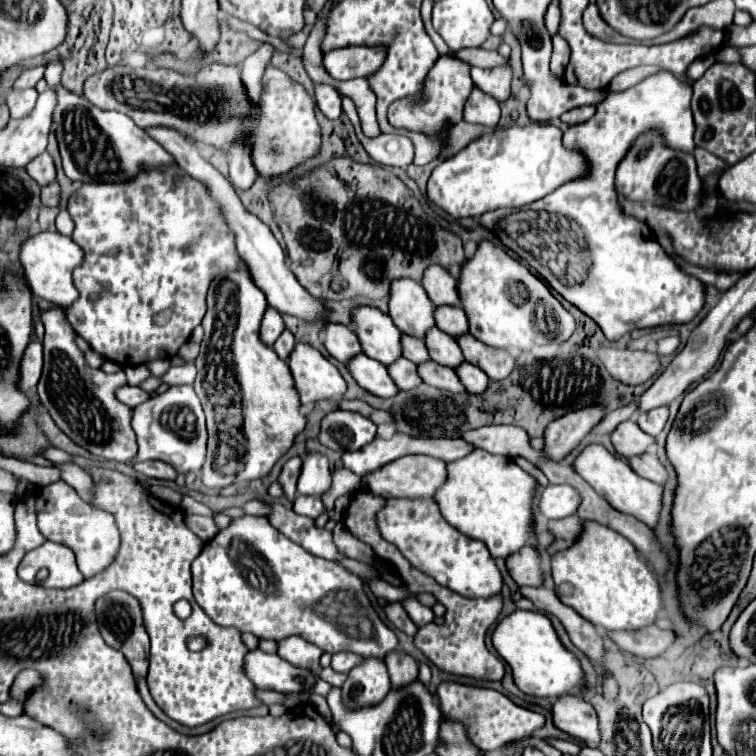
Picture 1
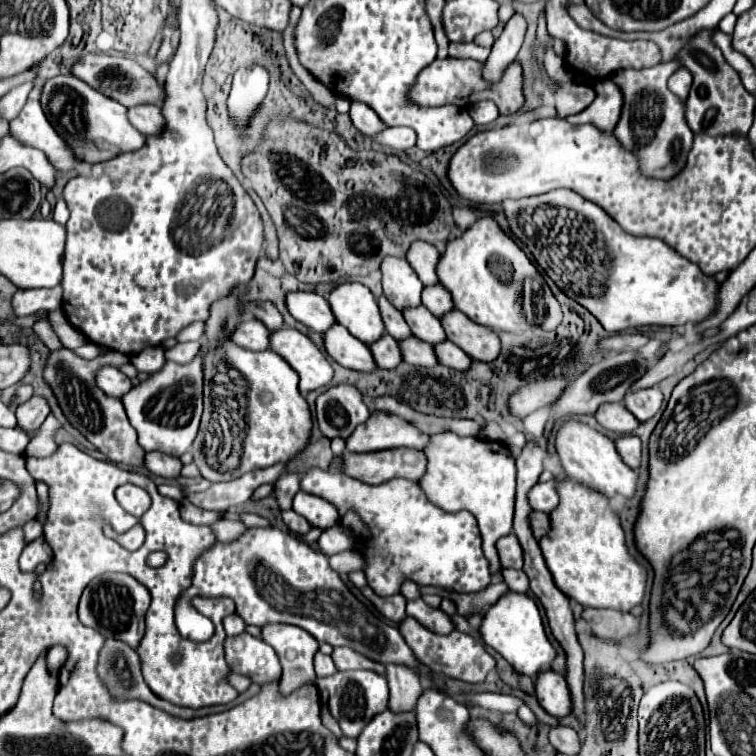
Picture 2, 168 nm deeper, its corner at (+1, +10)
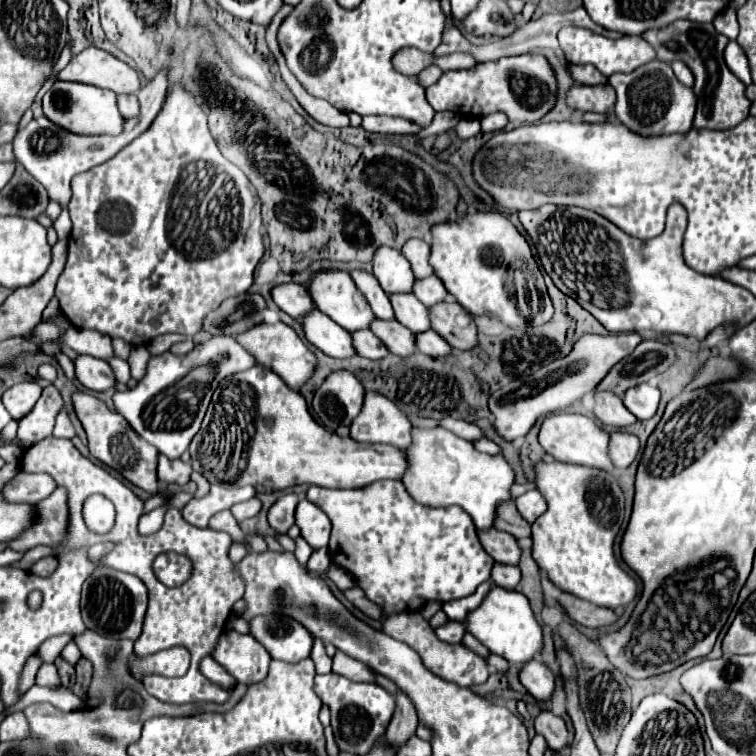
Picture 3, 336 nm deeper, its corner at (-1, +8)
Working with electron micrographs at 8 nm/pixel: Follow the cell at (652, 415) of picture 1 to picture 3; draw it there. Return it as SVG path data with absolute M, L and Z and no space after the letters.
M639 384L629 388L623 394L623 404L629 412L633 412L639 420L647 420L657 412L659 406L659 388L649 384Z

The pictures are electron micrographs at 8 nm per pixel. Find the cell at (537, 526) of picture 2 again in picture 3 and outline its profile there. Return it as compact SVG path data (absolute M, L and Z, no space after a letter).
M509 500L509 502L501 502L501 504L499 504L493 526L495 526L497 530L509 532L509 534L515 536L515 538L531 536L531 526L521 518L521 514L517 512L513 500Z

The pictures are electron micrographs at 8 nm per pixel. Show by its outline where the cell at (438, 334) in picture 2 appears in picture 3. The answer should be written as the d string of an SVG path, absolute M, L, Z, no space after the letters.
M395 294L389 296L391 306L395 310L395 320L407 326L411 332L425 332L431 328L429 310L415 298L415 294Z

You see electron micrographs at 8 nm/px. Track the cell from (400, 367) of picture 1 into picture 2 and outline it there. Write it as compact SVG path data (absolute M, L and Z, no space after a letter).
M385 334L381 340L377 340L373 346L369 346L373 350L373 356L377 360L379 368L385 370L393 370L397 368L403 360L401 360L401 348L399 342L395 338L391 338L389 334Z

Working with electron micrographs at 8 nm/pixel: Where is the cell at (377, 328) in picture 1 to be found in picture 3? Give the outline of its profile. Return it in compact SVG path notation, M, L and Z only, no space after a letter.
M317 270L317 272L313 272L307 290L309 290L311 298L315 300L315 306L323 314L327 314L333 322L337 322L341 328L345 328L347 332L357 332L357 330L369 328L371 320L375 318L369 304L367 304L367 300L365 300L365 296L361 292L357 292L357 286L351 280L349 272L343 272L343 270Z

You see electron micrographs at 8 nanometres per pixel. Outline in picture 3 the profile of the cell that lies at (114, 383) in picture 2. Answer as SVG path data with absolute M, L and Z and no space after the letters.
M77 356L73 360L75 364L75 374L77 374L77 380L89 388L89 390L109 390L115 386L115 378L113 378L113 372L111 368L107 366L105 360L99 360L99 358L93 358L93 356Z

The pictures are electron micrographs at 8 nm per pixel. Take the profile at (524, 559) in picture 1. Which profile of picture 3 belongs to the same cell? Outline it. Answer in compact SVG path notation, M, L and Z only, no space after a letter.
M487 528L487 530L477 530L479 532L479 542L487 550L487 554L503 564L519 564L519 546L515 538L507 532L499 532L497 528Z

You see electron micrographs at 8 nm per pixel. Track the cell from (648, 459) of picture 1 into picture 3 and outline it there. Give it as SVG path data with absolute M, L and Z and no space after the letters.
M615 430L609 434L611 440L609 440L609 458L613 462L615 468L627 468L637 452L639 452L639 438L629 434L629 432L621 432L621 430Z

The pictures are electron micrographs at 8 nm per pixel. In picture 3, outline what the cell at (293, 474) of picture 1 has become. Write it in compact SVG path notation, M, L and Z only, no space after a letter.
M285 494L269 508L269 524L275 534L287 534L287 530L295 524L297 502L299 498L295 494Z

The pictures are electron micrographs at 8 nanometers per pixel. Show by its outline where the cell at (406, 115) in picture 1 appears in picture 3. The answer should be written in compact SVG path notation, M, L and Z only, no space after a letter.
M521 54L477 64L469 70L445 72L437 84L427 88L427 100L435 112L449 110L459 116L483 118L493 112L507 114L513 124L541 120L557 102L557 78L545 56Z

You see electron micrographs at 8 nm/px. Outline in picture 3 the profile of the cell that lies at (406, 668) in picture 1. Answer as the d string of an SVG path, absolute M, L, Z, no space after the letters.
M399 690L397 692L397 708L395 708L395 714L387 726L387 740L391 740L391 744L399 744L403 746L413 734L415 734L415 728L417 728L417 712L415 712L415 706L413 702Z

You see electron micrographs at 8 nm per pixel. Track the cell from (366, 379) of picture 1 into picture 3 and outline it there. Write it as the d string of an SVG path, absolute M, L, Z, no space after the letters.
M307 312L301 320L305 338L319 348L323 354L333 358L351 358L355 356L355 348L351 344L351 334L343 330L339 324L335 324L329 316L319 312Z

